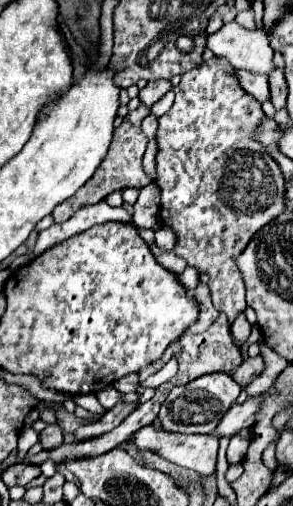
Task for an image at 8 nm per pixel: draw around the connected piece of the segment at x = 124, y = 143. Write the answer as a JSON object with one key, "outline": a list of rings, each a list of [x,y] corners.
{"outline":[[[139,106],[137,110],[129,112],[127,118],[123,120],[123,124],[119,128],[115,128],[115,134],[113,134],[113,142],[109,146],[109,152],[107,152],[107,158],[103,160],[103,166],[99,166],[99,170],[95,172],[95,178],[91,178],[91,182],[87,182],[87,186],[83,186],[83,190],[79,190],[79,194],[75,194],[75,198],[69,198],[67,202],[59,204],[55,210],[53,210],[53,218],[55,222],[65,222],[69,220],[81,206],[87,206],[87,204],[97,204],[101,202],[107,194],[115,192],[115,190],[125,190],[125,188],[143,188],[145,184],[153,182],[151,176],[147,176],[143,172],[143,166],[141,166],[141,160],[143,160],[143,152],[145,152],[145,146],[147,146],[147,138],[145,134],[141,132],[141,122],[145,116],[149,116],[149,108],[147,106]]]}

